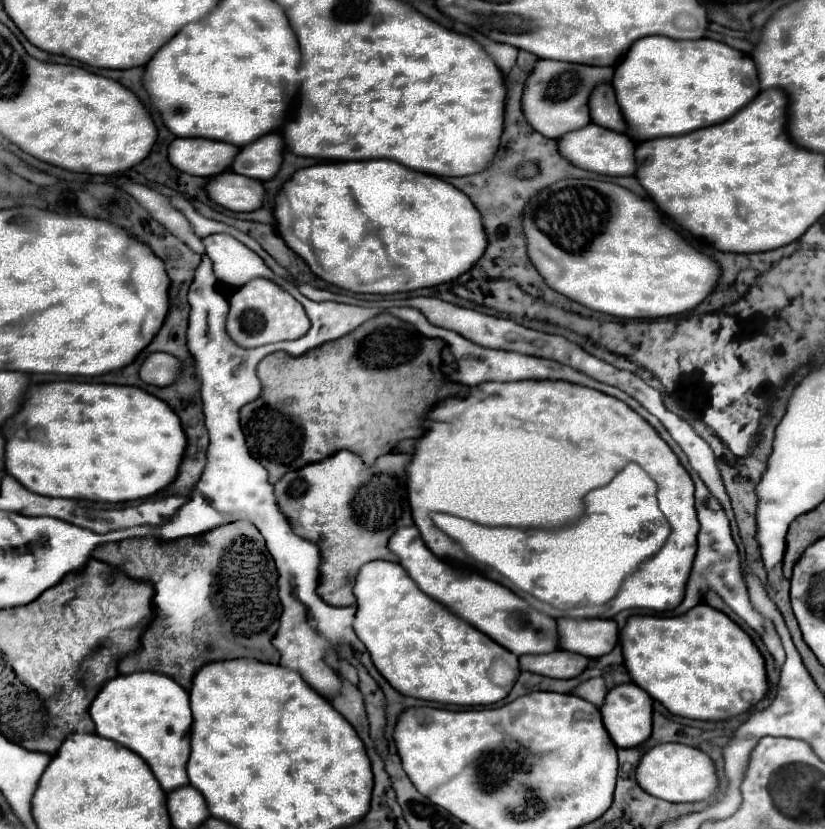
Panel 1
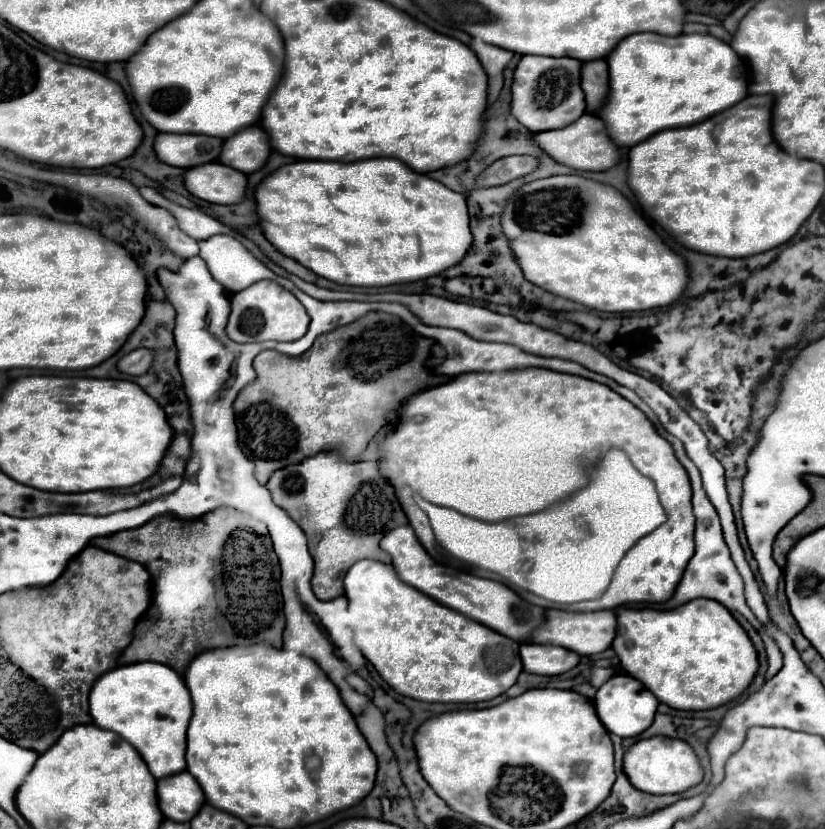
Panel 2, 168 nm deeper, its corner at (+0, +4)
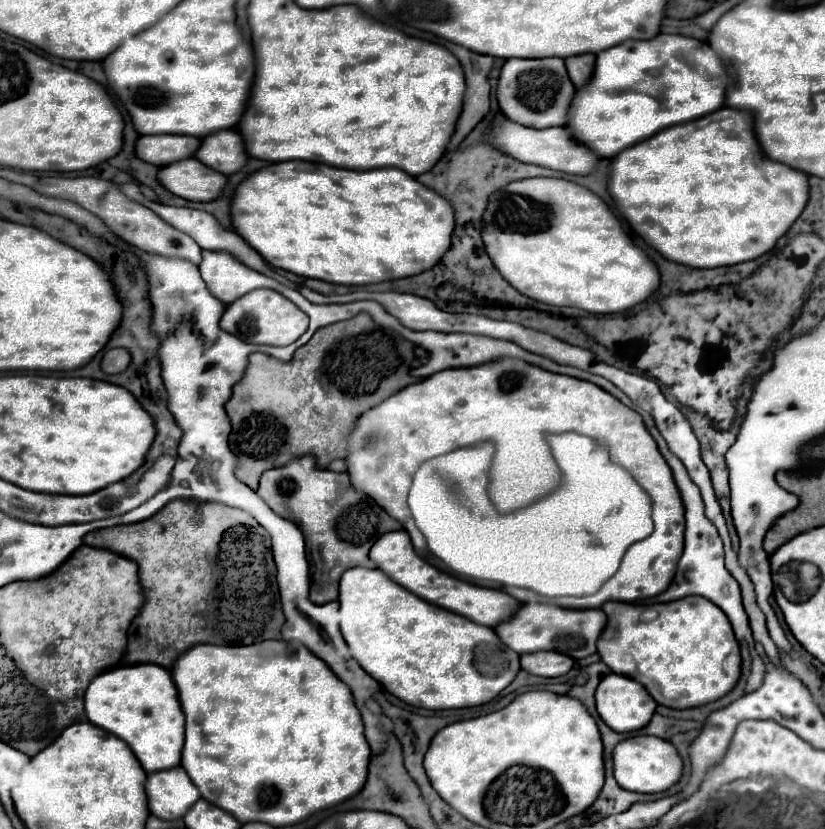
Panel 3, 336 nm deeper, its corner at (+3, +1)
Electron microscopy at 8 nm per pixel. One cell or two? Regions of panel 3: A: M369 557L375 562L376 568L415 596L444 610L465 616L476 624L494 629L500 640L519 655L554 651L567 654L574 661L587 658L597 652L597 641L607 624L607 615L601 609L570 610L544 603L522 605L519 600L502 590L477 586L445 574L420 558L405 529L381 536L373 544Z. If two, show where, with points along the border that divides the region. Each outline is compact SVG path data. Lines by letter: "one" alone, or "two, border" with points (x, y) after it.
A: two, border (522, 605), (511, 618), (506, 622), (500, 623), (494, 629)

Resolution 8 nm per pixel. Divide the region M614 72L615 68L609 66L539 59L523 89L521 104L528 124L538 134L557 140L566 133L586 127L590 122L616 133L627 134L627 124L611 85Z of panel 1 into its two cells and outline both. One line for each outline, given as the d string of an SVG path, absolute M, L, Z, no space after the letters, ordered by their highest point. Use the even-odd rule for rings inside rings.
M539 59L531 74L526 80L522 95L522 110L524 116L528 120L528 124L532 125L538 134L542 134L549 139L562 138L566 133L574 132L575 129L582 129L590 124L589 97L594 91L595 86L603 84L611 84L614 77L615 68L609 66L591 66L584 64L575 64L564 61Z
M603 82L595 86L589 97L589 110L591 123L616 133L627 134L627 124L623 120L622 111L619 109L611 84Z

